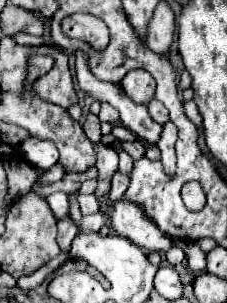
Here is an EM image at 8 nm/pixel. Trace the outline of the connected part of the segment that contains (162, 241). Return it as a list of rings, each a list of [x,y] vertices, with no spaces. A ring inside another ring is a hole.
[[[125,198],[117,200],[115,206],[111,208],[109,226],[111,230],[115,230],[115,234],[125,236],[139,248],[151,252],[167,252],[173,246],[171,238],[163,234],[149,218],[145,218],[143,210],[137,204]]]

